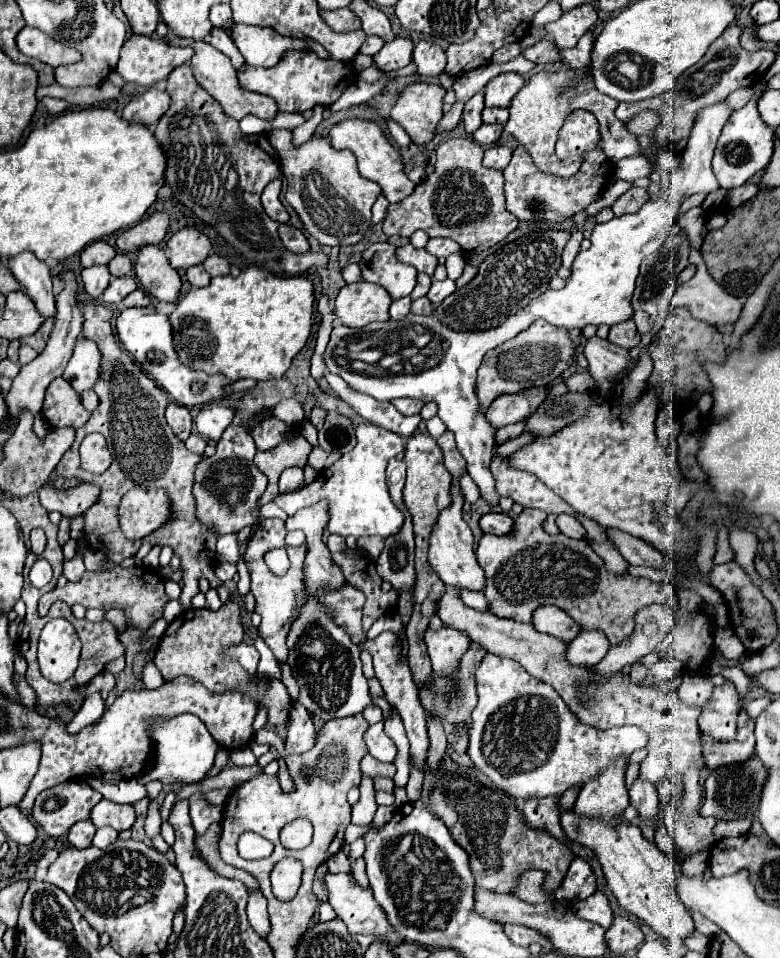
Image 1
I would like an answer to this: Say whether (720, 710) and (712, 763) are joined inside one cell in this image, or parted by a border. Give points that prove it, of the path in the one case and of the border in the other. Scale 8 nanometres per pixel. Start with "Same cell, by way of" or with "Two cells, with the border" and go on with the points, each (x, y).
Two cells, with the border (701, 733), (707, 734), (708, 736), (715, 738), (716, 740), (726, 741), (735, 738), (737, 732), (737, 719), (739, 716), (739, 711)

